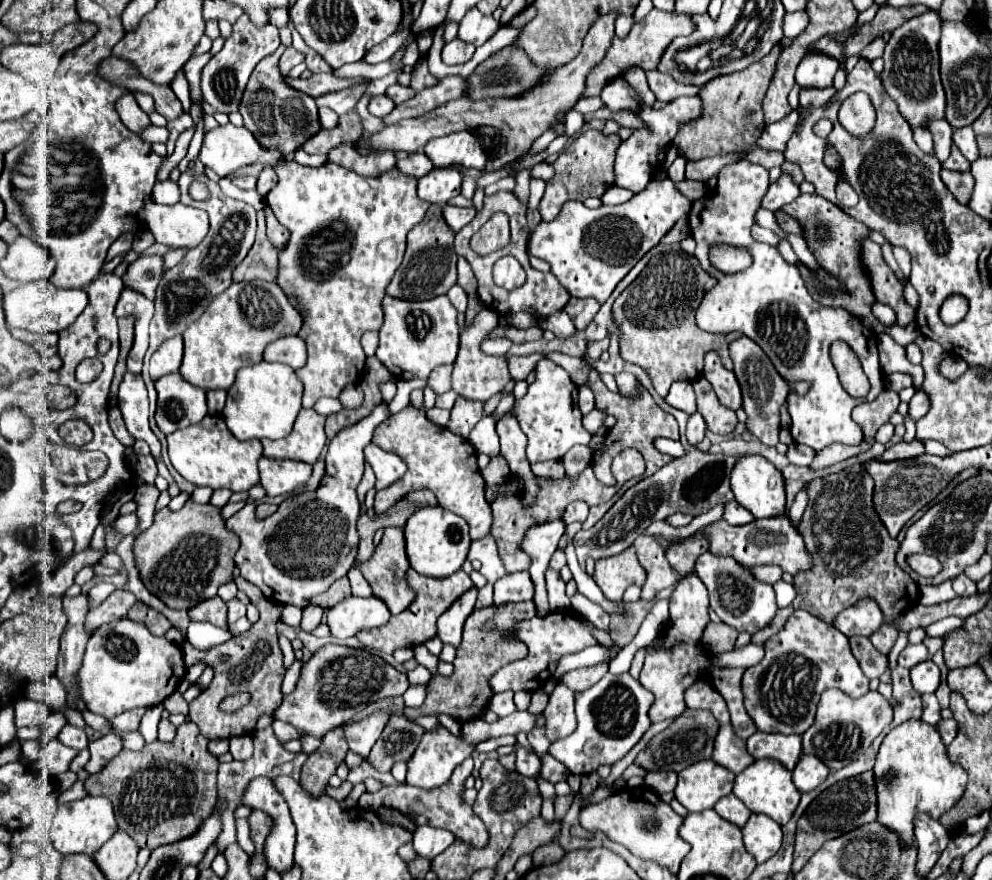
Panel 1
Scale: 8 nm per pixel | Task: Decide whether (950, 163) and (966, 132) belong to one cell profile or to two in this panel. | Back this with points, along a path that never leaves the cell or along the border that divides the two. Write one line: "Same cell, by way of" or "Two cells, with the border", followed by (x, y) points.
Two cells, with the border (953, 146), (956, 146), (962, 152), (962, 155), (964, 155), (964, 157), (966, 157), (966, 159), (968, 159), (968, 161), (971, 162)

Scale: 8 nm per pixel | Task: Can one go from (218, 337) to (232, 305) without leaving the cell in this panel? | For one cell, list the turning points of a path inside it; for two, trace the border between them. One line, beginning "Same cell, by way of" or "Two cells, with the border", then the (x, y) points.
Same cell, by way of (223, 322)

